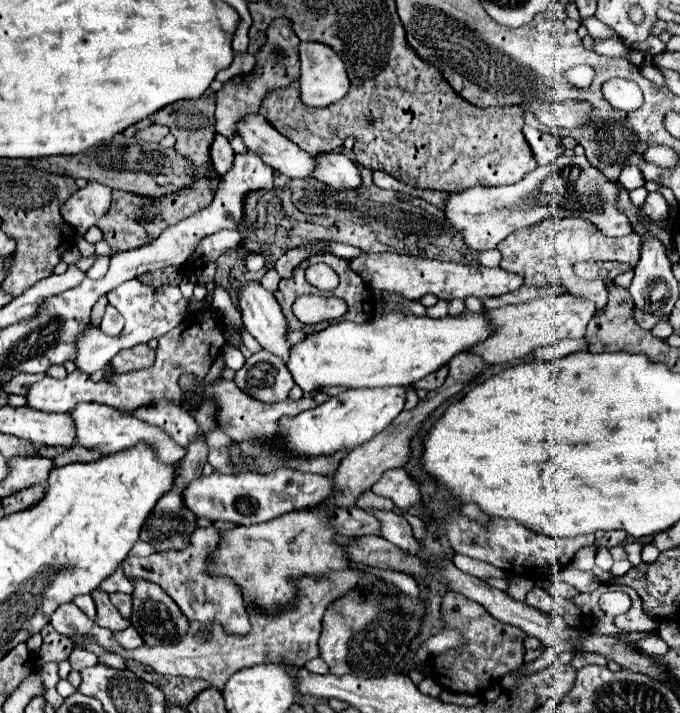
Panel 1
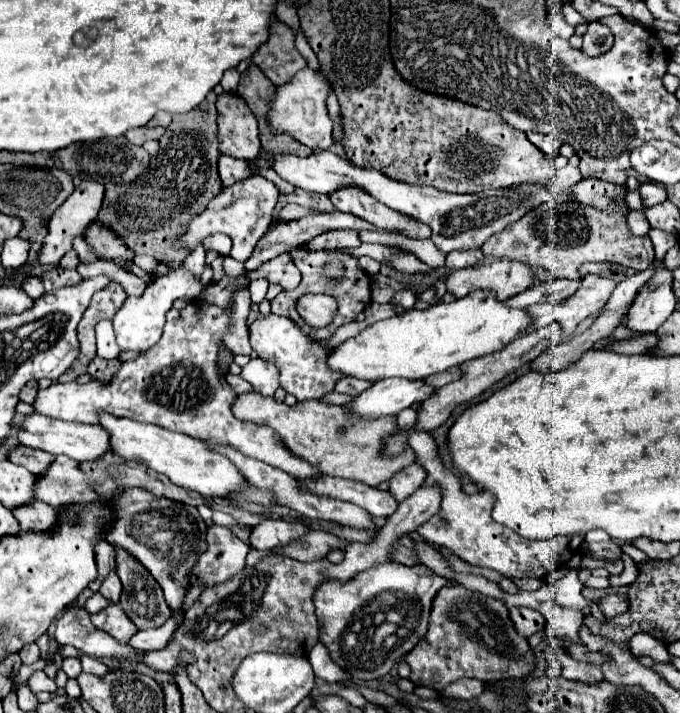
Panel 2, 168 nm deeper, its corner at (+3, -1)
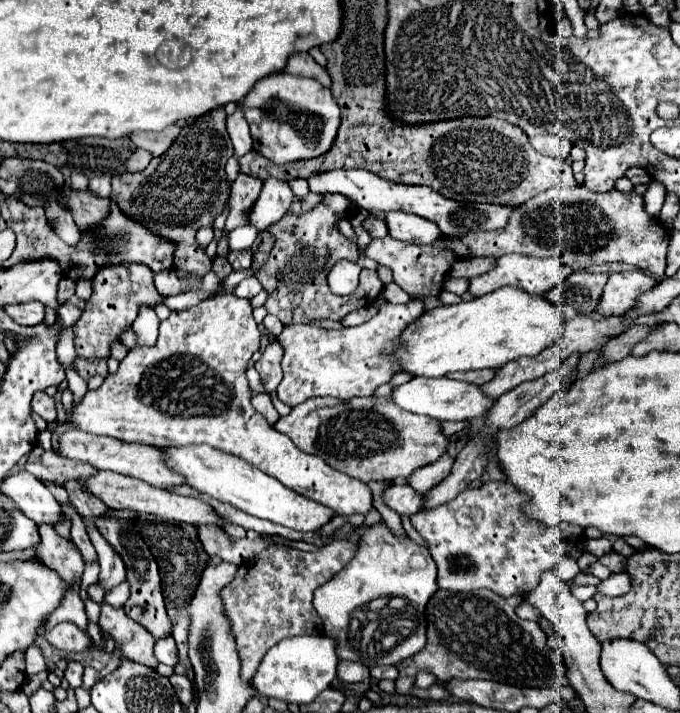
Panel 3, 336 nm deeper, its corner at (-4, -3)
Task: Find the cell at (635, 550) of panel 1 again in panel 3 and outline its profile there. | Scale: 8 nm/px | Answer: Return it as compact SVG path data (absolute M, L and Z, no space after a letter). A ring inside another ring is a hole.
M613 573L609 579L605 579L597 585L597 591L603 595L609 595L609 597L623 595L629 591L629 577L623 573Z

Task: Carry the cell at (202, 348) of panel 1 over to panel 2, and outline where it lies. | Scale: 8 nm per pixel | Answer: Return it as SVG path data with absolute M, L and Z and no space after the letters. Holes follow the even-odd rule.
M244 289L238 293L228 313L204 301L188 303L180 311L170 309L170 313L166 315L168 321L164 325L162 339L142 357L124 361L122 369L108 383L92 379L88 383L52 383L48 389L40 389L34 401L36 413L62 421L96 423L96 411L102 409L116 417L154 423L158 427L196 439L206 439L210 443L234 445L242 453L276 465L296 479L318 477L318 469L286 451L286 447L280 443L278 435L270 427L258 427L248 421L242 423L232 417L230 405L234 403L236 393L218 373L218 345L228 345L236 355L252 353L246 325L250 303L250 293L248 289Z

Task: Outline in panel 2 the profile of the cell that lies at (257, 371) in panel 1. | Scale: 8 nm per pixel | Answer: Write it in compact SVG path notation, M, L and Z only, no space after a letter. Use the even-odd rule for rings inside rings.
M260 357L250 359L250 363L242 367L240 377L246 379L252 385L252 389L262 395L274 395L274 391L280 387L278 369L274 369L274 365L266 363Z

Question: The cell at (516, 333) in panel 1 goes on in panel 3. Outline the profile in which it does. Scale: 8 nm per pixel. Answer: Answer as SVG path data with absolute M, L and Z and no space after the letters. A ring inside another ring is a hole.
M619 271L611 273L609 283L605 285L601 307L597 309L601 315L623 315L637 307L637 299L641 293L653 289L659 279L645 275L643 271Z

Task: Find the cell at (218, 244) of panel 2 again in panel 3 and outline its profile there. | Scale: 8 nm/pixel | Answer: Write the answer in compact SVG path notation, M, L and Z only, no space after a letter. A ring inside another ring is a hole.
M253 225L247 227L239 227L235 231L229 233L229 247L231 251L241 251L241 249L251 249L255 239L257 239L259 231Z

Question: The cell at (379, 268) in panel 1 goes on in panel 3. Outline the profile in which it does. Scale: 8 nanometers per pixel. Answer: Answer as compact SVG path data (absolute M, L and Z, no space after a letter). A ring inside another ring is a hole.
M511 253L511 255L503 255L499 257L497 261L497 267L491 269L489 273L485 275L479 275L475 279L471 279L471 287L469 291L479 297L479 295L485 295L485 293L491 293L499 287L505 287L505 285L511 285L511 287L521 287L525 291L529 291L531 295L543 295L545 291L549 291L551 287L555 287L557 283L561 283L565 277L569 277L573 273L571 267L567 267L565 263L561 263L557 257L547 257L547 259L537 259L537 257L525 257L525 255L517 255L517 253Z

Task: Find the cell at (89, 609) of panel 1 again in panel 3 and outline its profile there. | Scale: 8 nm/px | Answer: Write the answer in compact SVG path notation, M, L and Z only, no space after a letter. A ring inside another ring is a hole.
M123 581L119 587L113 587L105 593L105 601L111 607L123 607L123 603L129 599L129 583Z

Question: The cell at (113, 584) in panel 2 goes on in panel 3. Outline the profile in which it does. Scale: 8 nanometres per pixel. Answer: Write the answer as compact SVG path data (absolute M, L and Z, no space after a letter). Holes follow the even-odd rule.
M85 521L85 529L87 529L87 535L99 557L99 565L101 565L99 583L105 587L105 591L109 591L111 587L125 581L125 563L115 553L115 549L101 537L101 533L97 531L97 527L91 521Z

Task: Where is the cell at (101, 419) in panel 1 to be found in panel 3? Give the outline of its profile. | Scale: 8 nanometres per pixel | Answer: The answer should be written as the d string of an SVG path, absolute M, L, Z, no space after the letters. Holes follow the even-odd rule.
M171 447L165 449L165 461L175 469L181 471L181 475L187 477L187 485L195 487L201 493L207 493L209 497L229 503L253 517L267 519L279 525L285 525L295 531L319 531L323 525L327 525L335 513L291 489L287 489L277 479L265 475L257 467L251 467L243 459L237 459L235 455L225 455L211 447Z

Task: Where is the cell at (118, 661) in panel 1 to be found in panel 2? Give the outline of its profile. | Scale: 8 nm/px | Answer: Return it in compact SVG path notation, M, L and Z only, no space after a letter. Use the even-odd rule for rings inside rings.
M82 655L82 669L84 669L86 673L94 673L94 675L100 675L100 677L110 671L100 659L92 659L92 657L88 657L88 655Z

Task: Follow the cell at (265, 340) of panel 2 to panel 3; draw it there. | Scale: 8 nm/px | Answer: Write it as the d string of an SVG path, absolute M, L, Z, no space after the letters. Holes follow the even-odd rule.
M409 301L405 305L385 303L371 321L349 329L327 331L311 325L285 325L277 337L285 347L281 361L283 381L277 387L277 397L289 407L295 407L311 397L331 395L351 399L373 395L379 385L389 383L391 377L401 371L401 365L395 361L395 353L401 349L401 333L423 313L423 301Z

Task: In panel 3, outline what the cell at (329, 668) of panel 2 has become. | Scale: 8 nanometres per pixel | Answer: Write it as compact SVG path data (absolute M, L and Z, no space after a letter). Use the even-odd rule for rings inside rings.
M341 661L337 667L337 677L347 683L357 683L369 679L369 669L361 661Z

